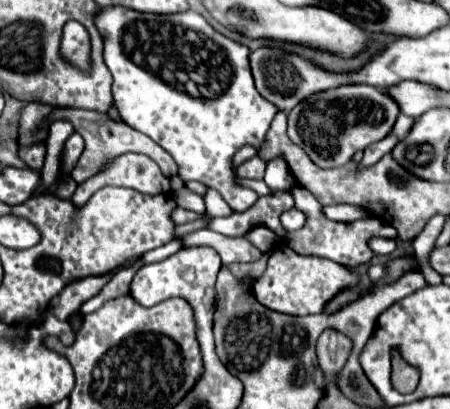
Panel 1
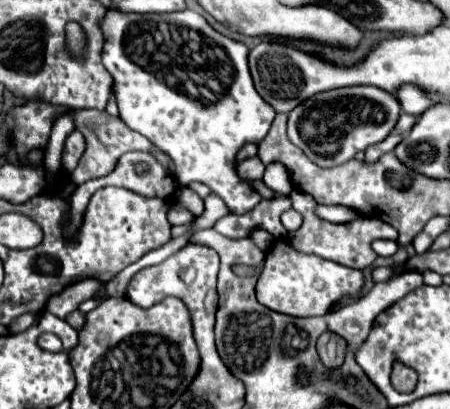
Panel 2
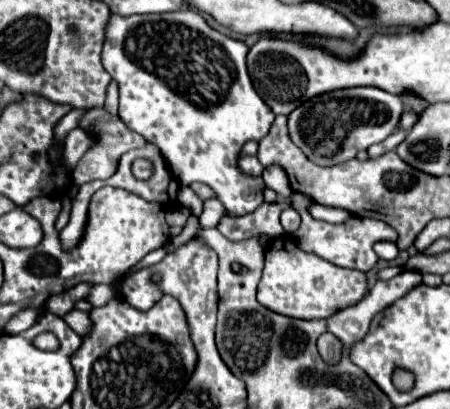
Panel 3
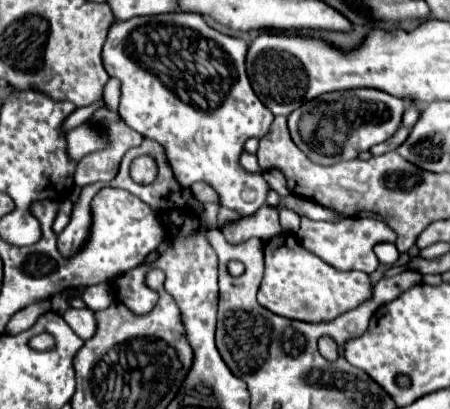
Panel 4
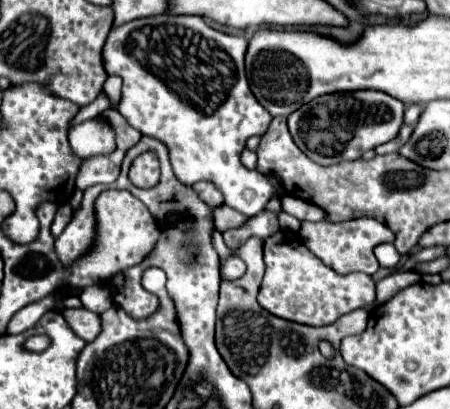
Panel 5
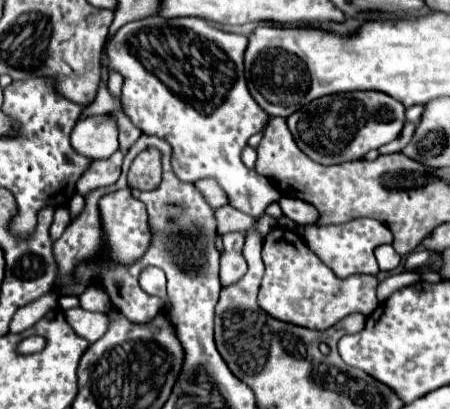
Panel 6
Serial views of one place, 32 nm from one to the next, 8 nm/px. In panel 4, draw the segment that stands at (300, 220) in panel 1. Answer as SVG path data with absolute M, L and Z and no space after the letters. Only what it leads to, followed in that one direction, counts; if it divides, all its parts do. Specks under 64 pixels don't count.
M282 208L280 210L280 224L286 232L296 232L300 226L300 216L288 208Z

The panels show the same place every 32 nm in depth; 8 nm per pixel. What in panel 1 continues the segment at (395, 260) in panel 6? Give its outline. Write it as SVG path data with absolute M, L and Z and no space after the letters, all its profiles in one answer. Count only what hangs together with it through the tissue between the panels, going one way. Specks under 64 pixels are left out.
M376 236L376 238L370 238L368 246L376 254L392 254L396 250L396 240L392 240L392 238L378 238Z

